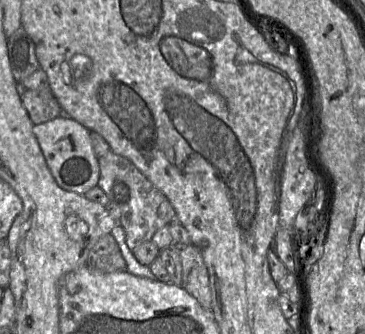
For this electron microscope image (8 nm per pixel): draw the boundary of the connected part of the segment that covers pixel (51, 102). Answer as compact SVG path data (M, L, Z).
M51 88L26 89L21 100L33 124L46 122L63 114L63 110Z

